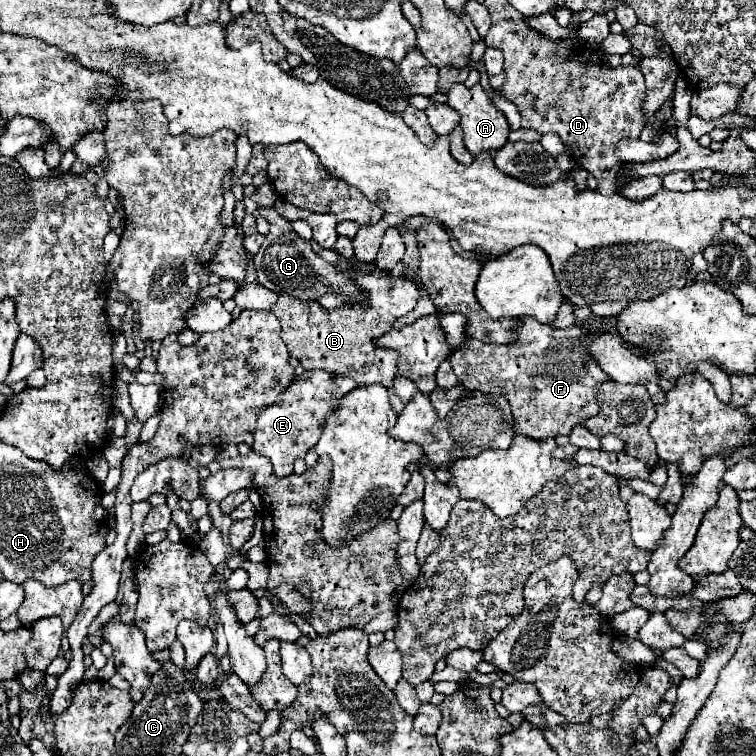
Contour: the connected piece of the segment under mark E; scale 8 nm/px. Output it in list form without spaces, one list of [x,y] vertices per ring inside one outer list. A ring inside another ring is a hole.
[[[325,370],[303,372],[279,396],[279,402],[273,402],[267,410],[259,414],[255,426],[255,442],[251,450],[271,460],[275,476],[279,478],[289,476],[293,472],[295,460],[303,458],[317,444],[325,418],[333,412],[333,404],[337,404],[339,398],[343,398],[347,392],[349,378],[327,374]]]

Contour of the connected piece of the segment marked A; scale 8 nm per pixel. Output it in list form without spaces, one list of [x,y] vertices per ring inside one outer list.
[[[453,84],[447,92],[447,98],[449,98],[447,104],[461,114],[461,128],[465,132],[463,140],[465,140],[467,150],[473,156],[487,152],[487,150],[499,150],[507,142],[507,134],[509,134],[507,118],[503,116],[503,112],[495,108],[495,104],[491,102],[491,98],[487,96],[481,84],[475,84],[473,88],[467,88],[465,84]]]

